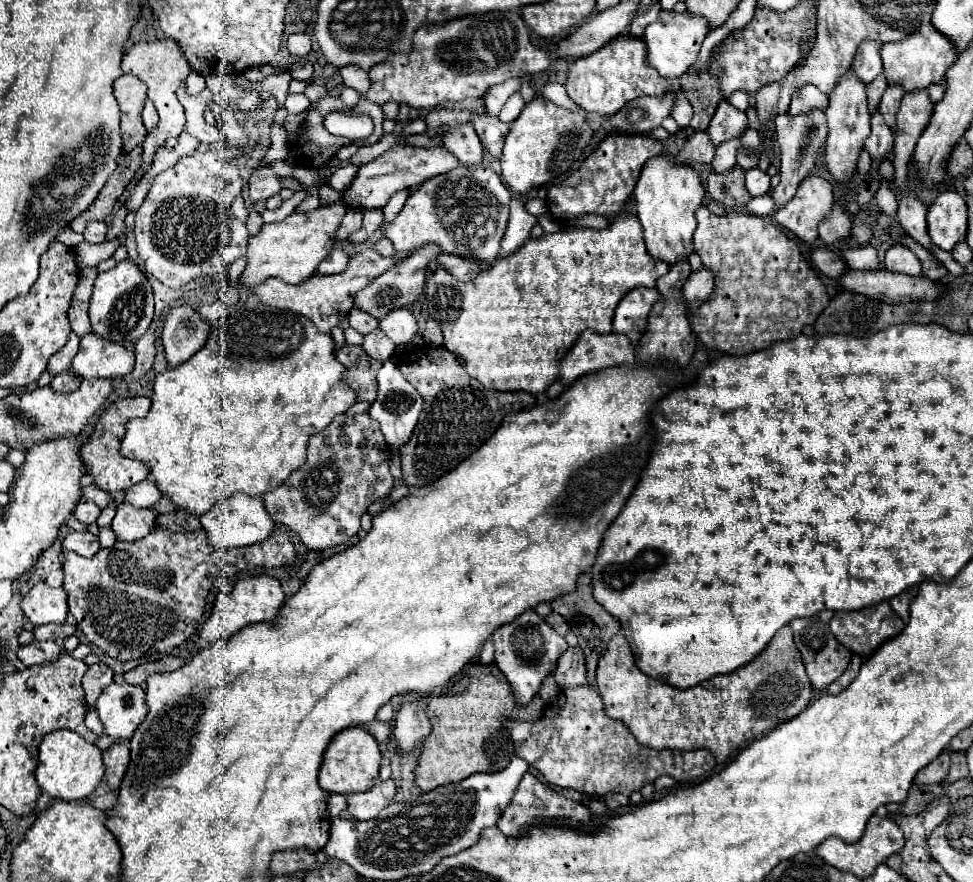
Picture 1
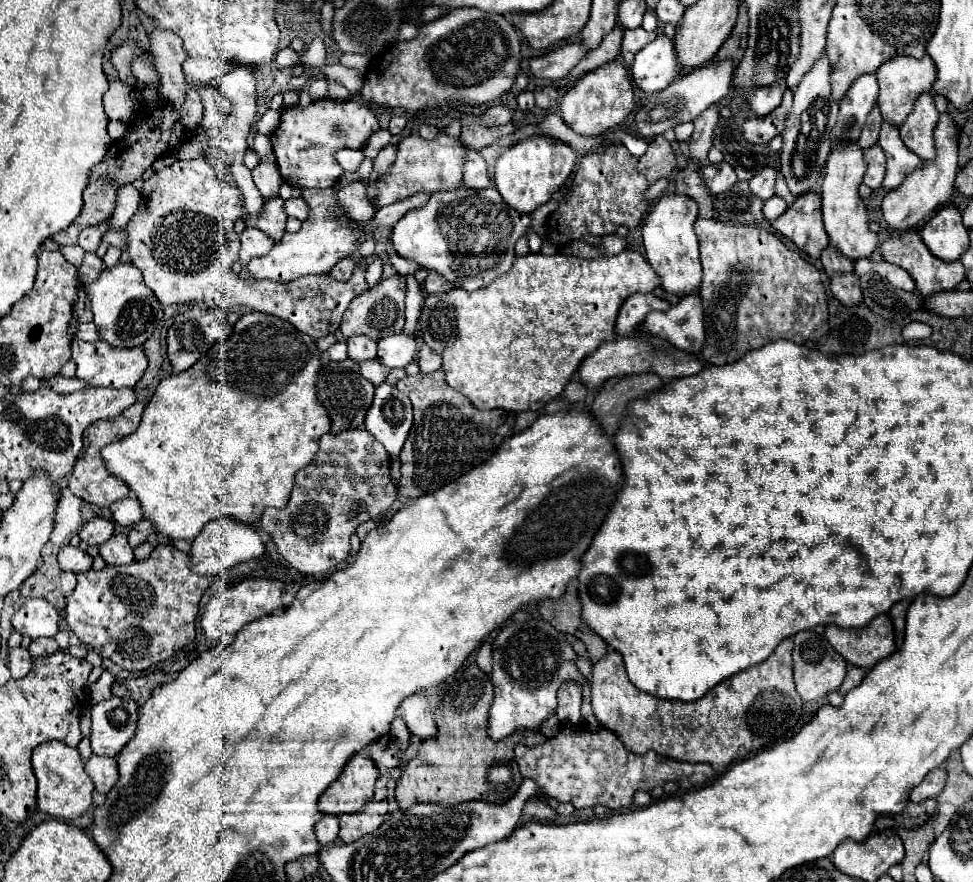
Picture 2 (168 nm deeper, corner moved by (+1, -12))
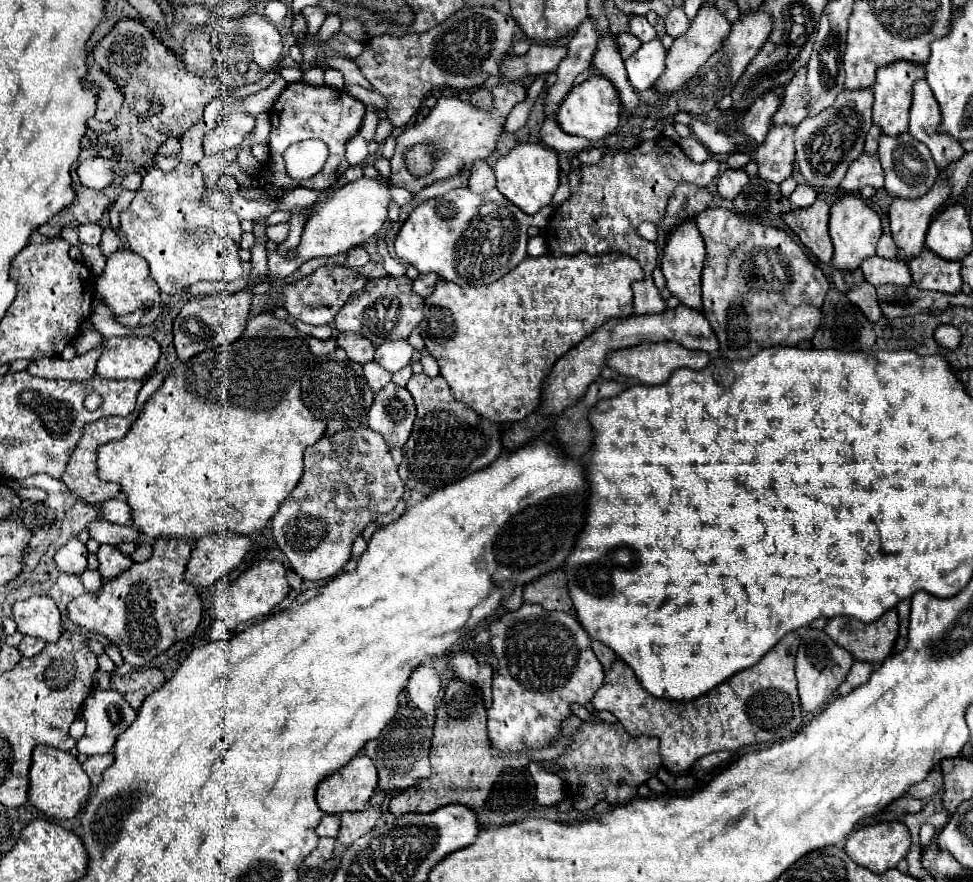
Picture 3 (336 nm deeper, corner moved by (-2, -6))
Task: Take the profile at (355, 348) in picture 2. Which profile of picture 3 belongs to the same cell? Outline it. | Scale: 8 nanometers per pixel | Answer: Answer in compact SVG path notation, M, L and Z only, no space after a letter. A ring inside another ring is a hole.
M340 333L336 337L336 343L356 363L368 363L374 359L374 345L356 333Z

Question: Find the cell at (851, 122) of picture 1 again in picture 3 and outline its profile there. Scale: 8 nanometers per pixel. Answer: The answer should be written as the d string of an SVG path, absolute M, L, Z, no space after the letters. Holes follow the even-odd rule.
M844 195L830 209L830 237L834 243L832 267L838 271L854 271L866 257L876 253L878 239L882 235L882 223L876 211L872 211L862 199L856 195Z

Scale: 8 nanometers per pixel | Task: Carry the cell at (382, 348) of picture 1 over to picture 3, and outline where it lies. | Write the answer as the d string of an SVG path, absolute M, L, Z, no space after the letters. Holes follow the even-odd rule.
M370 361L364 365L364 377L374 393L378 393L384 385L388 385L392 381L392 375L386 369L382 369L376 361Z

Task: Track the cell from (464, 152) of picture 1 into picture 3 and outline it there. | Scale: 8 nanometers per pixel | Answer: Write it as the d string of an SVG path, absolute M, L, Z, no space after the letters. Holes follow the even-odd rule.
M476 161L470 173L470 183L468 189L476 195L484 195L486 191L494 189L496 179L494 179L494 171L490 169L490 165L486 161Z

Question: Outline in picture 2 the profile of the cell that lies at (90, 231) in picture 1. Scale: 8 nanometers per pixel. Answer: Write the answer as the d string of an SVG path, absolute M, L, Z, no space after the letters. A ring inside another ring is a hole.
M87 227L87 229L83 229L81 235L79 235L79 245L81 245L87 253L95 253L97 247L99 247L99 243L101 243L101 237L103 237L103 233L101 233L97 227Z

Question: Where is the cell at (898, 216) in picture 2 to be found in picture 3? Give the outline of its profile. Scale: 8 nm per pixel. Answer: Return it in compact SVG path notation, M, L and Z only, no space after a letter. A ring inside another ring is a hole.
M940 173L940 179L936 179L936 187L932 187L920 199L896 197L892 201L888 219L890 219L892 239L896 241L898 259L908 261L920 255L920 251L924 251L924 239L926 239L928 225L932 221L932 215L940 209L940 205L950 195L950 185L942 177L944 173Z

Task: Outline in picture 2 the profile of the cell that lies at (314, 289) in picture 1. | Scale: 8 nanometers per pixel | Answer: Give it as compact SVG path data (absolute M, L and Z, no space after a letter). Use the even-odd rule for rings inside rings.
M199 157L189 161L175 161L171 167L149 177L141 189L141 203L137 213L127 223L129 245L127 253L131 263L143 273L145 285L153 289L161 305L183 305L183 303L201 303L207 309L253 309L279 319L289 321L301 333L307 333L313 339L321 339L339 329L341 317L347 305L369 289L365 281L365 267L359 265L349 281L333 281L329 275L309 275L299 281L281 283L270 279L245 281L239 279L231 265L239 259L239 235L233 229L235 219L243 215L243 195L233 181L221 181L215 167Z

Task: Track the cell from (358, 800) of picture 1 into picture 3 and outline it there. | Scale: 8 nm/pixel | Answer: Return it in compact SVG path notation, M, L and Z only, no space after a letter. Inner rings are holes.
M370 807L364 811L356 811L356 813L342 813L340 819L340 831L338 831L338 841L342 845L352 845L358 837L362 837L364 833L368 833L376 821L382 817L382 811L378 807Z

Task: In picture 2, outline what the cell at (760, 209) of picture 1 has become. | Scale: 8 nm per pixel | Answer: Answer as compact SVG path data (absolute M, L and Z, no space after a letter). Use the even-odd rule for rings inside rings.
M771 197L771 199L765 201L763 215L765 215L767 221L775 221L785 209L787 209L787 203L785 203L781 197Z

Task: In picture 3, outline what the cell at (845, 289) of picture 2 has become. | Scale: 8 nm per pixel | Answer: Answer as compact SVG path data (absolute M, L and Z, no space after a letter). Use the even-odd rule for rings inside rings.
M870 283L858 285L856 289L848 291L848 299L850 299L856 307L860 307L860 311L864 311L864 315L866 315L870 321L880 321L880 319L882 319L880 305L876 303L876 289L874 289L874 285L870 285Z

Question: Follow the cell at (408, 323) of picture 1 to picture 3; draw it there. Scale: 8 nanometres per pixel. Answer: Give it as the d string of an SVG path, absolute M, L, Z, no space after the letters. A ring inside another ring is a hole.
M398 339L398 341L384 341L380 347L376 347L376 355L374 355L374 361L378 365L382 365L386 371L390 373L396 373L400 371L402 367L406 367L410 363L410 357L412 357L412 347L408 341L404 339Z

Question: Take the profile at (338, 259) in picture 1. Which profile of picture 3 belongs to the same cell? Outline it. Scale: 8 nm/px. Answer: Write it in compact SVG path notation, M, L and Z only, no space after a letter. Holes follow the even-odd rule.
M352 247L352 251L348 251L348 267L362 267L370 261L370 255L366 253L364 247Z

